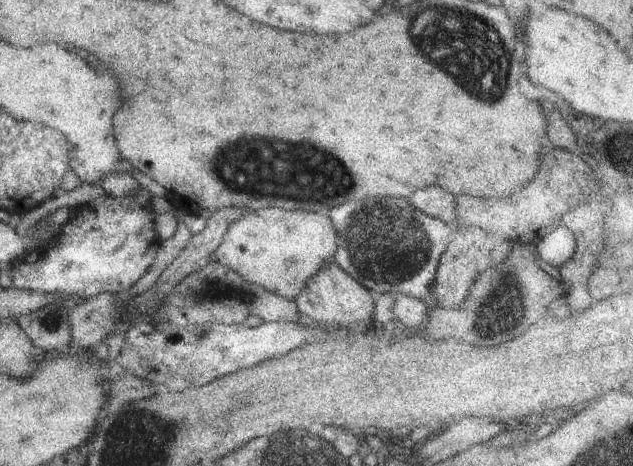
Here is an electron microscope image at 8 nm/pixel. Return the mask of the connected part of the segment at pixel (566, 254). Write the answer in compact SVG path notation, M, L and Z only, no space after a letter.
M560 225L537 243L536 249L543 262L561 273L557 280L563 282L563 274L572 265L576 252L576 241L573 234Z

